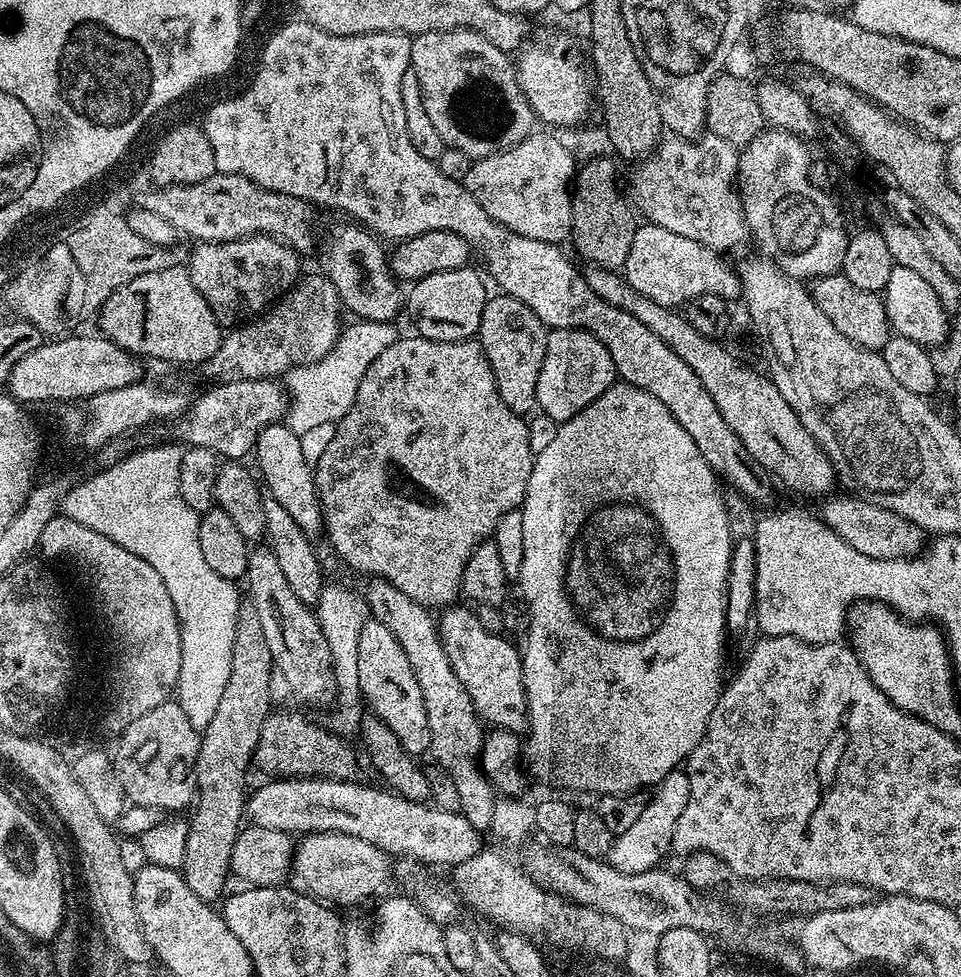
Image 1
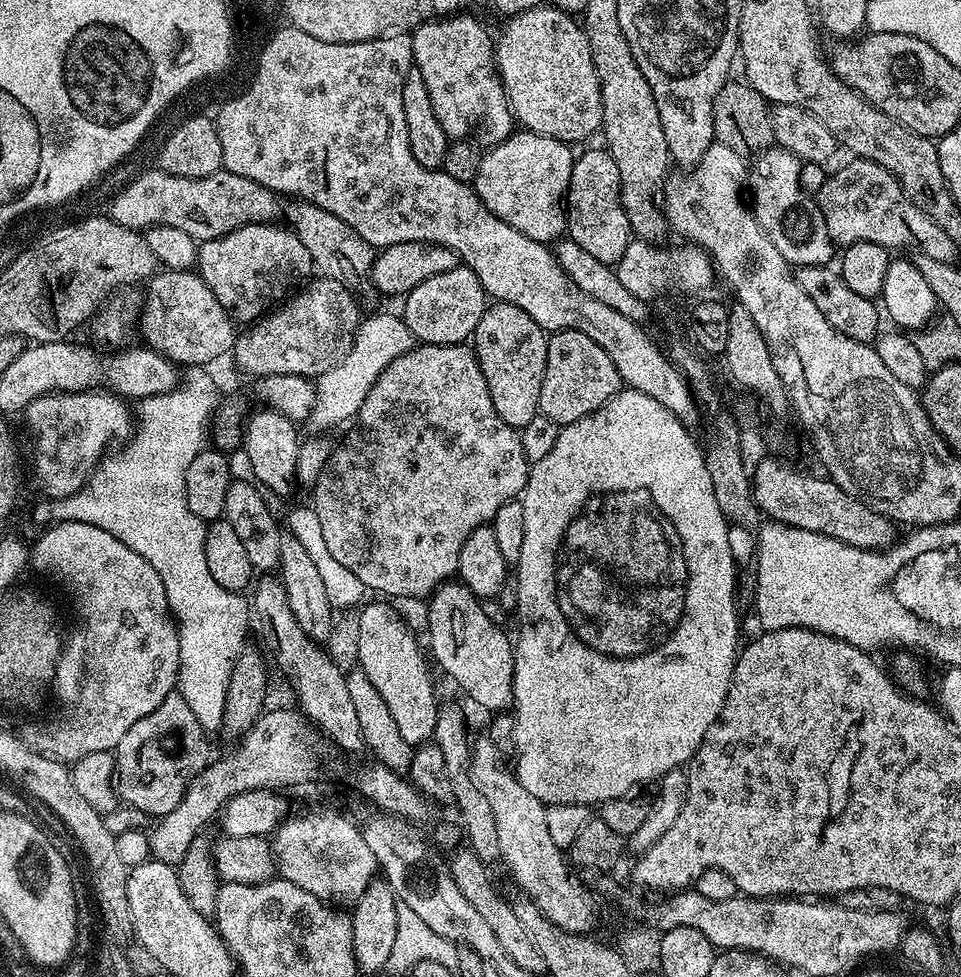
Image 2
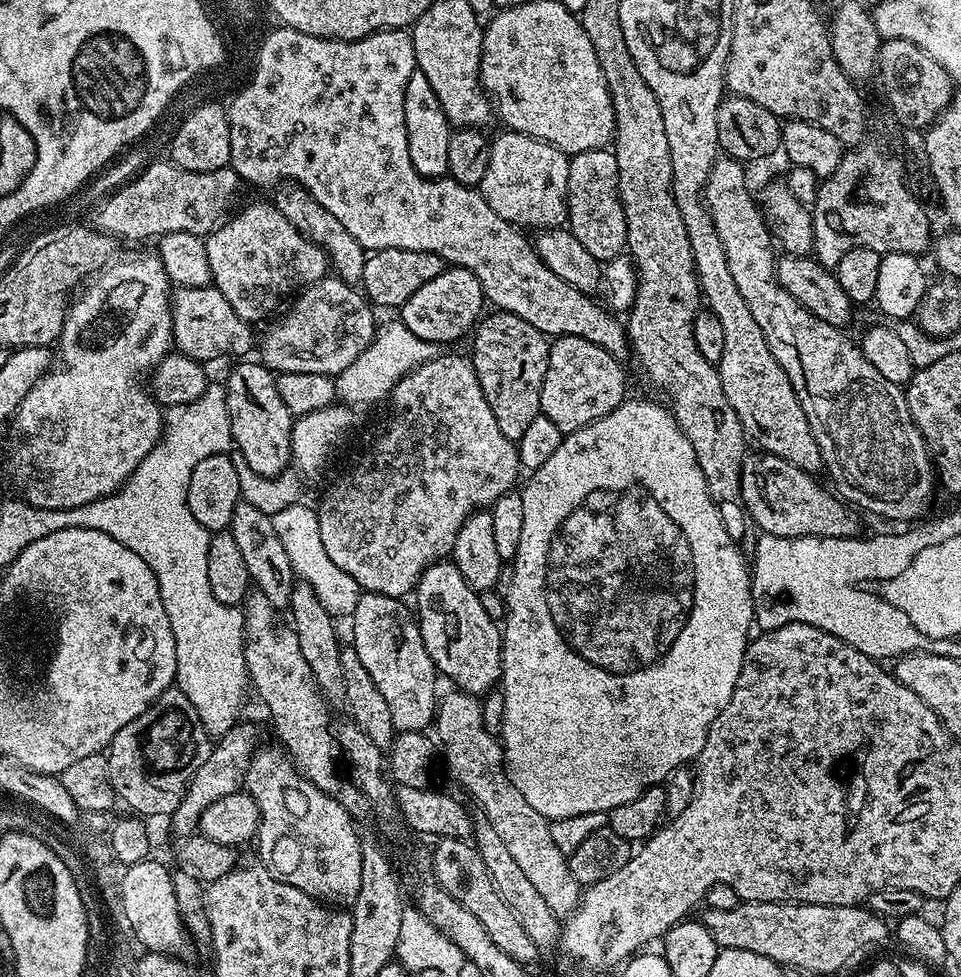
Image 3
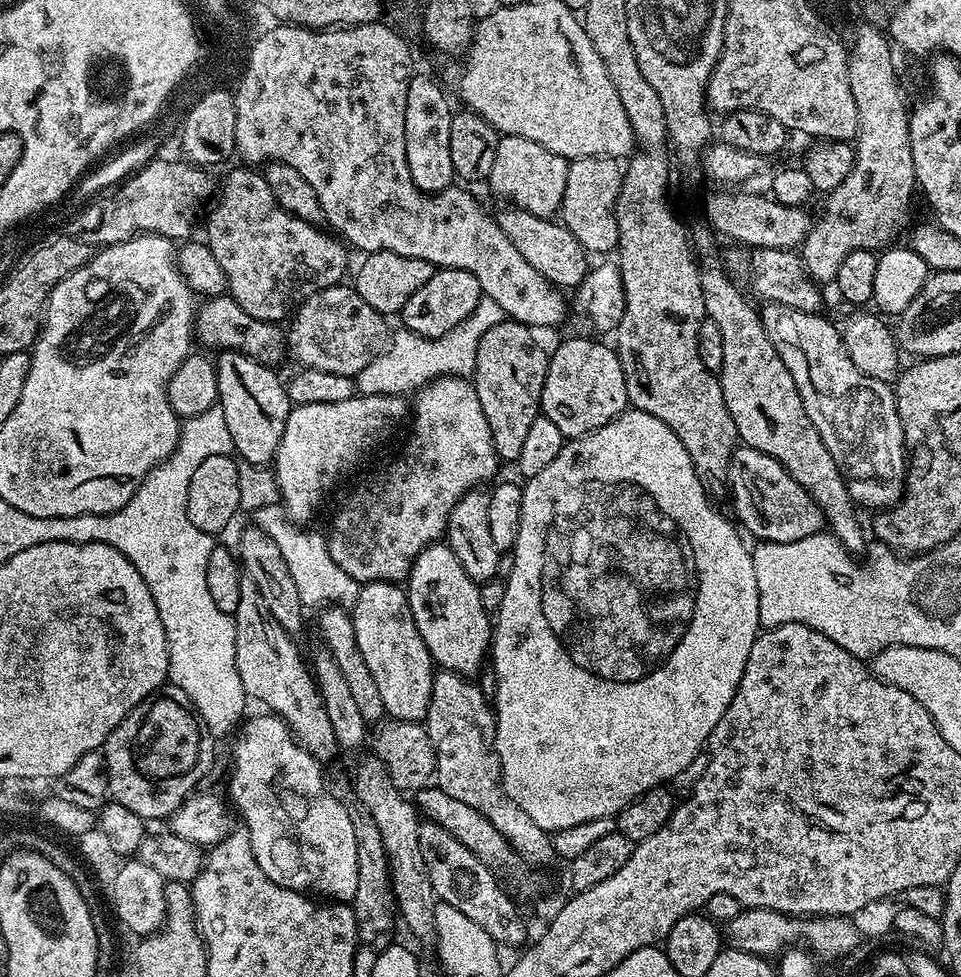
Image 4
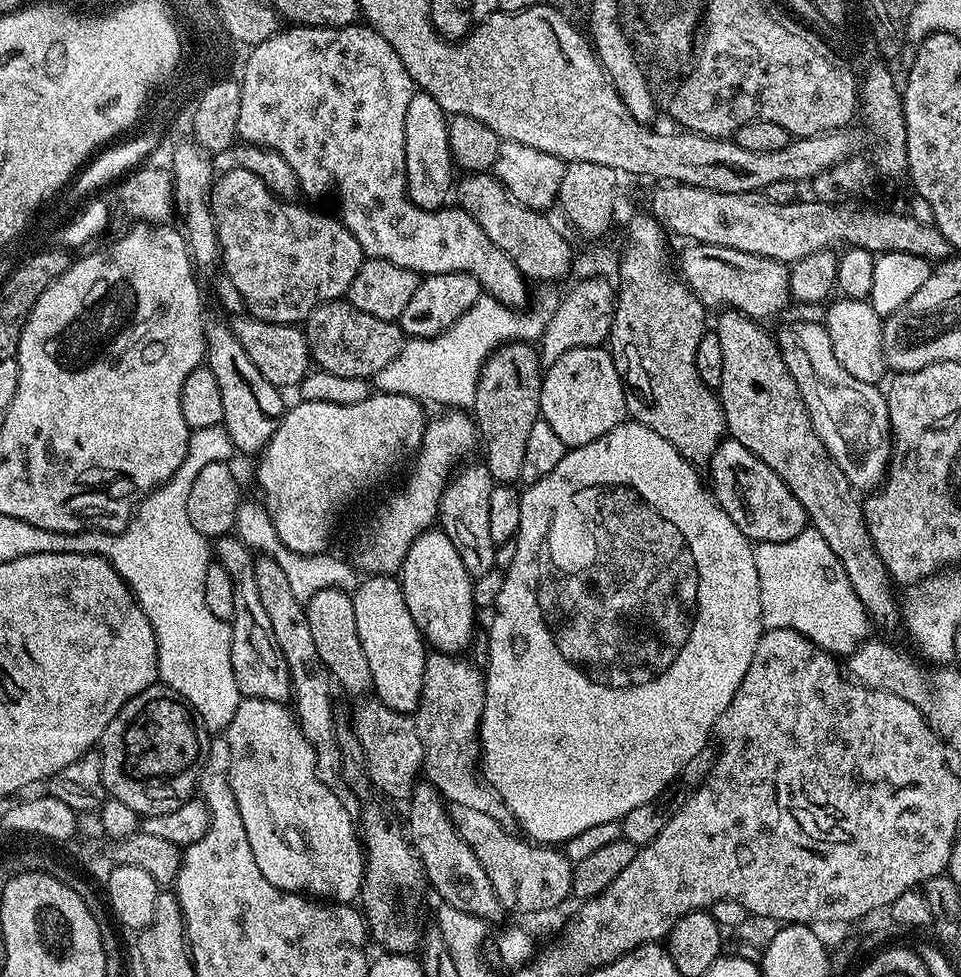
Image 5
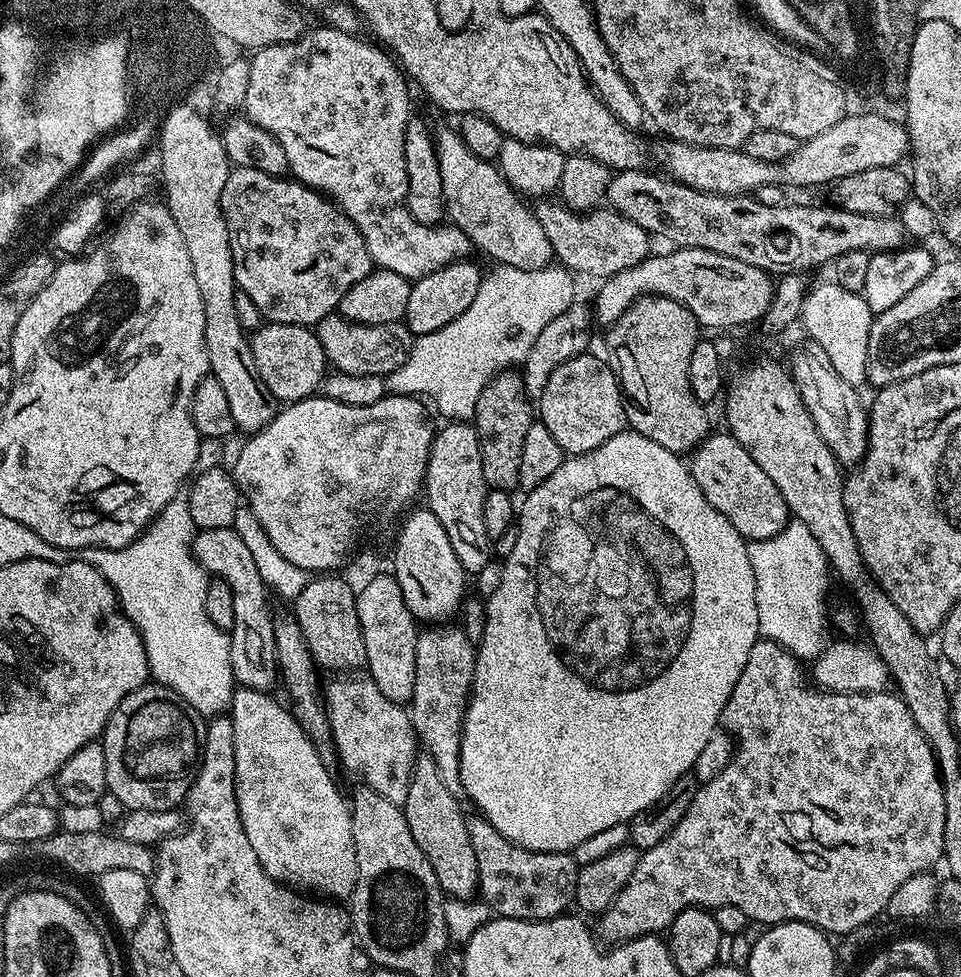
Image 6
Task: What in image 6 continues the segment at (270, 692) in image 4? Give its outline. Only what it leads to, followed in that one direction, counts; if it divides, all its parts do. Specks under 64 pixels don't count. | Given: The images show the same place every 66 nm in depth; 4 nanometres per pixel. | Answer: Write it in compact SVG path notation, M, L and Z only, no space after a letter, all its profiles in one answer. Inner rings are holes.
M230 527L197 531L192 540L192 553L204 571L226 582L234 595L234 626L228 632L233 681L239 687L268 692L270 685L278 678L273 617L267 612L268 589L260 578L251 551L235 529Z

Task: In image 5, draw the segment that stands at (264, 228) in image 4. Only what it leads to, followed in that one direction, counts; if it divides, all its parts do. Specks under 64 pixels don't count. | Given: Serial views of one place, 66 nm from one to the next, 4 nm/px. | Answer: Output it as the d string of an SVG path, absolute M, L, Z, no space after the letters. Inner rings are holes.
M235 166L229 167L229 172L224 172L215 177L212 185L212 217L216 219L216 229L218 230L218 242L220 243L220 260L224 268L223 275L228 276L230 281L234 282L242 298L244 299L245 309L258 320L274 322L275 324L295 324L307 321L308 315L314 311L319 304L325 304L331 300L341 299L347 293L348 287L354 282L354 274L365 262L365 254L362 246L358 246L358 238L346 230L346 226L335 215L327 216L324 212L315 212L312 208L303 208L300 202L293 202L274 195L258 178L258 174L250 174L250 170L242 170Z

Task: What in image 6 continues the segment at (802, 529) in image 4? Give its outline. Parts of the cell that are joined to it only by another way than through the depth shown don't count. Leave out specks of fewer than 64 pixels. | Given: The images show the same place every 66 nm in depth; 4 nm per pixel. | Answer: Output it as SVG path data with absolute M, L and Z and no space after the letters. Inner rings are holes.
M709 434L691 453L690 471L694 482L698 482L698 490L706 494L706 502L725 516L745 541L774 538L774 534L781 532L790 522L786 502L762 466L758 466L758 462L746 454L744 447L734 437L723 435Z

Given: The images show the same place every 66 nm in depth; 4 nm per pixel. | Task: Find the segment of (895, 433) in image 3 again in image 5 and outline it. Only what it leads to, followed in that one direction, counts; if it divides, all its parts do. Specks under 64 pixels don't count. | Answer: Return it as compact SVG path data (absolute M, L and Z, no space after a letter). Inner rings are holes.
M800 320L797 324L788 324L781 330L780 336L778 335L778 343L790 374L800 385L800 393L812 419L814 430L818 438L822 438L834 462L838 462L842 474L846 474L853 489L879 489L884 482L884 477L888 475L892 458L892 427L887 395L877 385L858 382L858 378L846 374L846 366L842 366L842 362L838 362L838 358L834 356L834 346L823 323L815 324L812 320Z

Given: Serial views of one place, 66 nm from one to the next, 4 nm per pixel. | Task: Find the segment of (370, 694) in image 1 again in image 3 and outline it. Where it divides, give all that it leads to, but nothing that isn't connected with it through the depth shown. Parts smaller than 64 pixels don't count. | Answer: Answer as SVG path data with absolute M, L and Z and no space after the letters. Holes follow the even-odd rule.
M364 592L358 598L358 606L355 607L350 623L352 623L352 640L350 647L358 654L362 666L370 670L370 678L374 678L374 686L386 697L390 705L390 718L394 718L394 726L397 733L423 732L433 727L436 710L438 707L438 692L436 696L436 680L438 673L436 663L426 654L426 646L422 642L419 623L413 609L404 605L403 599L377 592Z

